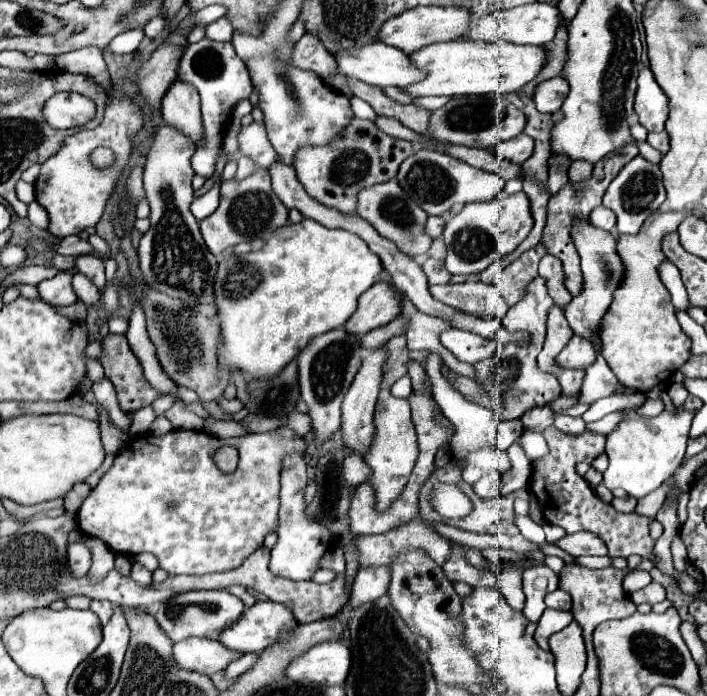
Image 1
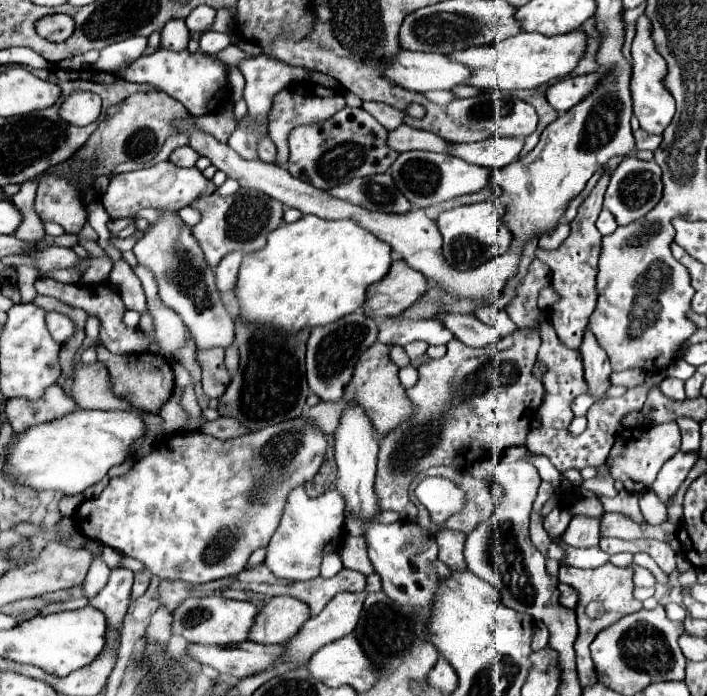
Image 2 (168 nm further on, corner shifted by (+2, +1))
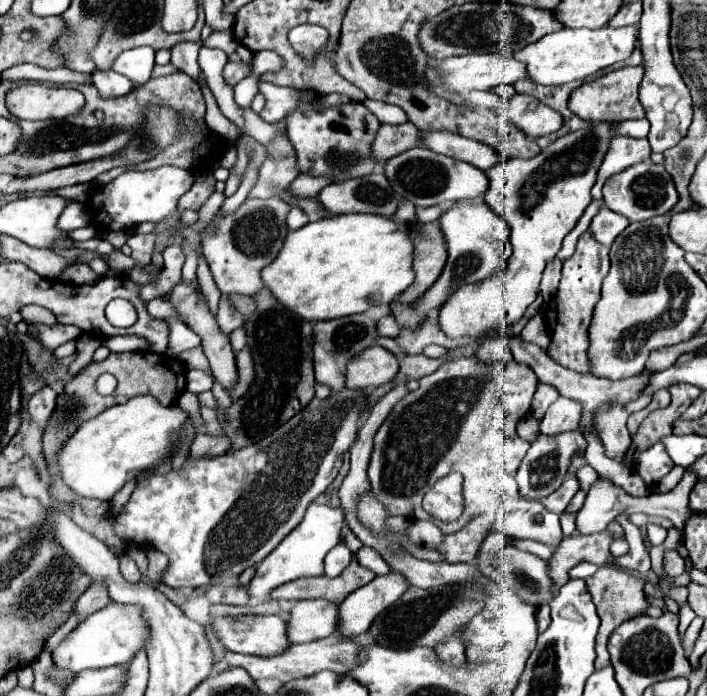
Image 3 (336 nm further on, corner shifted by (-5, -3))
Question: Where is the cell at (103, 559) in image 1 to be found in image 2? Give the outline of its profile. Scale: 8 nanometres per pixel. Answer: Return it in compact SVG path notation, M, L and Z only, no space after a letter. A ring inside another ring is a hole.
M90 539L86 543L86 549L90 549L90 553L94 553L94 561L92 561L90 569L88 569L88 575L86 575L84 583L82 583L82 589L84 589L86 599L94 599L106 587L106 581L110 577L110 567L102 559L102 551L104 551L102 543Z

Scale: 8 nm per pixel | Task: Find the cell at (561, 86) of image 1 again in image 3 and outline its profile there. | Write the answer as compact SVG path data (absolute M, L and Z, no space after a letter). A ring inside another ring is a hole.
M643 65L637 67L623 67L617 71L609 71L599 79L583 83L579 89L575 89L569 97L569 109L579 115L583 121L595 123L595 121L623 121L623 119L641 119L645 117L645 109L641 107L637 99L637 89L643 79Z

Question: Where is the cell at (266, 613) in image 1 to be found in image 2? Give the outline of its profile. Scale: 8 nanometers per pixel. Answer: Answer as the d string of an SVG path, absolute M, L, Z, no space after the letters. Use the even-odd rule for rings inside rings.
M272 597L254 619L248 641L254 643L286 643L310 617L306 603L294 597Z

